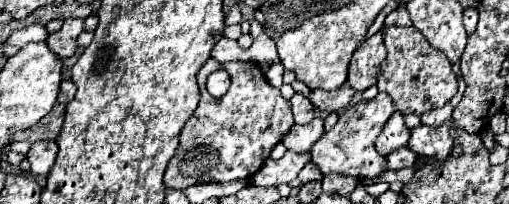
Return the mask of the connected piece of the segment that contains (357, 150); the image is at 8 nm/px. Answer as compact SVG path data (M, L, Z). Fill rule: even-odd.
M378 92L372 100L360 100L358 104L352 104L346 108L346 112L338 118L332 130L324 132L312 146L312 162L320 168L322 174L344 174L344 176L356 176L356 178L378 178L382 172L386 172L386 160L380 156L374 148L376 138L380 136L386 120L392 116L394 106L390 96L386 92Z

